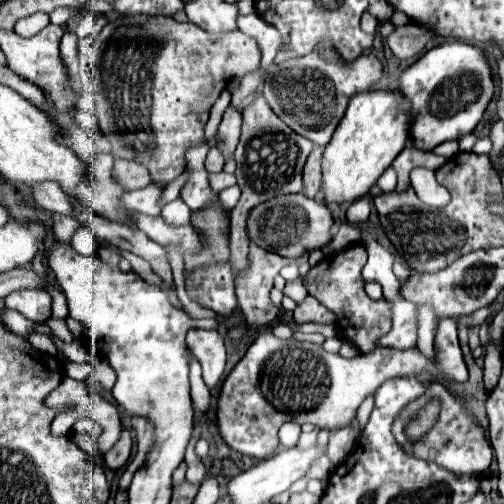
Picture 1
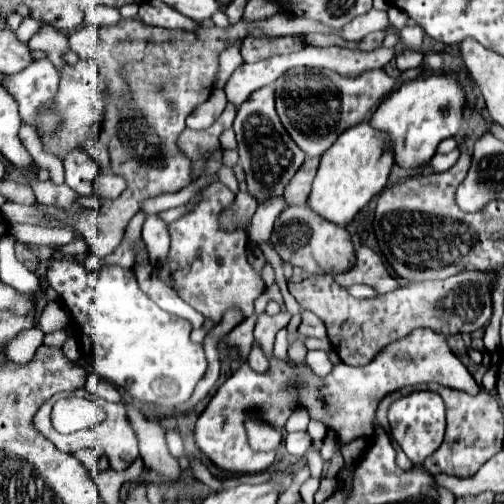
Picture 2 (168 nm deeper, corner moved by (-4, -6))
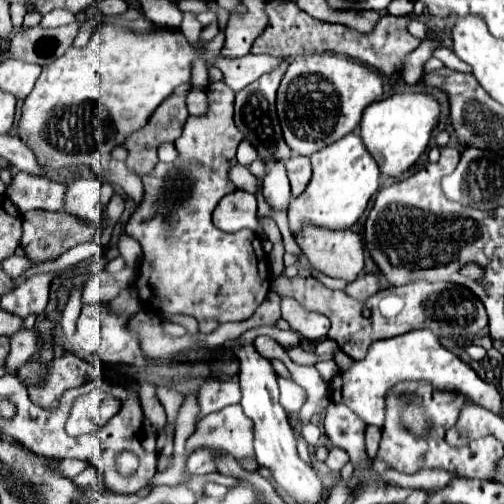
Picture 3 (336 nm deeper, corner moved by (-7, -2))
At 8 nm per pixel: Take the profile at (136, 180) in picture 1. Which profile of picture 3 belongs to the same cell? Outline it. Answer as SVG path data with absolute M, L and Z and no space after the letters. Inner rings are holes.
M96 176L90 178L76 178L74 182L66 184L66 194L64 194L64 206L62 212L70 212L74 218L100 226L104 206L100 204L100 190L102 190L102 180Z

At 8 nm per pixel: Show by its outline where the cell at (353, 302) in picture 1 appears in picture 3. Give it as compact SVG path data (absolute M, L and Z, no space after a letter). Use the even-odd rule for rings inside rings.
M278 276L272 282L272 290L278 296L294 298L296 302L300 302L308 310L324 314L330 320L330 330L326 336L330 340L334 340L340 346L340 350L346 352L354 360L364 358L364 354L368 352L368 346L372 342L384 340L384 338L394 338L394 336L406 334L410 330L428 328L436 336L452 336L456 330L456 334L464 332L464 336L468 336L468 334L480 332L488 324L488 316L486 316L482 302L474 294L470 294L468 290L464 290L460 286L452 286L448 282L424 282L422 280L422 282L412 282L406 286L382 289L371 296L365 304L356 302L356 298L346 296L344 292L336 292L336 290L326 288L324 284L320 284L312 276L310 278ZM390 294L396 296L396 314L383 316L379 311L378 304L382 298L390 296ZM364 307L372 310L371 316L367 319L362 316L362 308Z

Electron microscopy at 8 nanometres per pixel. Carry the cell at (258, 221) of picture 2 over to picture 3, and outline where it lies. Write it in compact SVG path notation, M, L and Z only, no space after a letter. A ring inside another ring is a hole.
M268 162L268 174L262 180L262 194L274 210L286 210L290 202L290 182L282 162Z

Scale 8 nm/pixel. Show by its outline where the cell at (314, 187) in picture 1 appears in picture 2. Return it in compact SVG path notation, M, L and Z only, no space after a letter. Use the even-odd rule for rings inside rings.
M307 158L299 172L293 176L291 184L285 188L285 200L287 204L307 204L307 198L311 194L311 184L319 168L319 158Z

